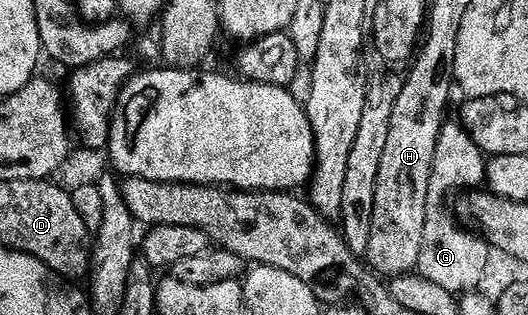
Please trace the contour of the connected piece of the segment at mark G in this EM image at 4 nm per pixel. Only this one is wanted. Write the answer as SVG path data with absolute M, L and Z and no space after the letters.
M458 121L444 122L441 136L437 140L437 152L433 152L425 236L421 236L421 256L417 272L425 280L445 288L445 292L456 296L478 291L482 287L479 285L487 274L487 265L491 262L493 250L487 245L486 238L460 223L449 202L447 206L447 194L458 195L460 192L474 191L482 187L486 180L487 158L483 150L477 148L477 144L473 144L471 134Z

